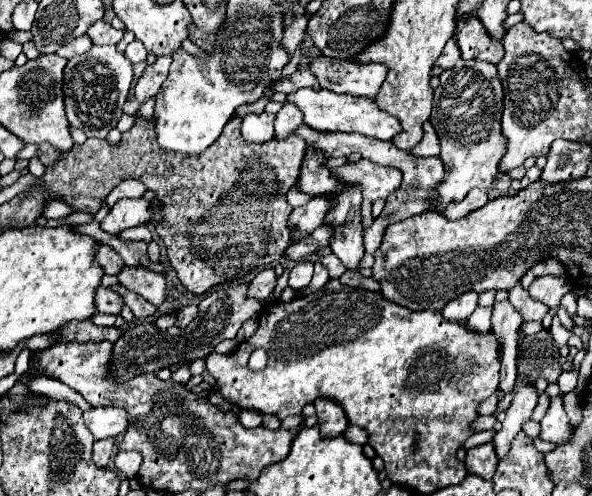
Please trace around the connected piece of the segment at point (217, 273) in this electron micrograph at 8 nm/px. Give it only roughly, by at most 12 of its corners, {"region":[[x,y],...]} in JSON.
{"region":[[305,140],[205,152],[39,144],[39,184],[95,214],[121,180],[163,208],[181,284],[205,294],[283,256]]}

